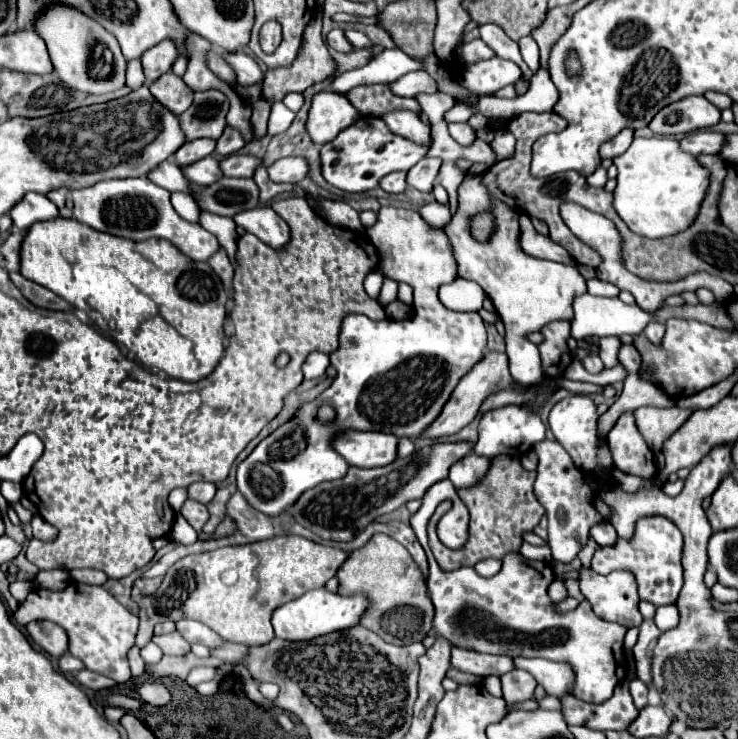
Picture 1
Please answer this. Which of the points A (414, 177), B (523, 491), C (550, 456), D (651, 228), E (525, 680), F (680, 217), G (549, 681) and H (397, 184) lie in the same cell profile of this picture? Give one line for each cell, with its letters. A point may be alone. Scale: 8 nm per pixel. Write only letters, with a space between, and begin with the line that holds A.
A
B
C
D F
E
G
H

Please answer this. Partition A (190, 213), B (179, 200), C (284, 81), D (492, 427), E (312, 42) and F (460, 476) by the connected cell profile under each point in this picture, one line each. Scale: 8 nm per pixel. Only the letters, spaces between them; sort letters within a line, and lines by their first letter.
A B
C E
D
F

